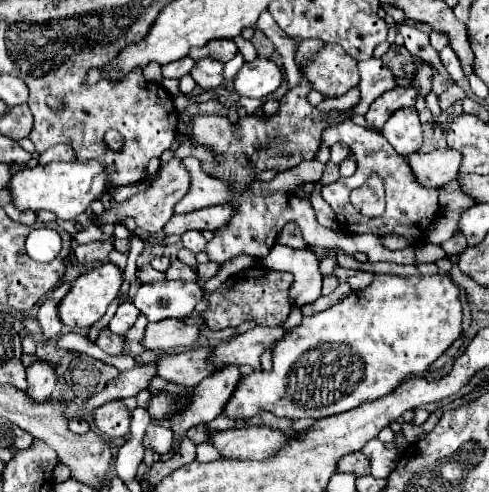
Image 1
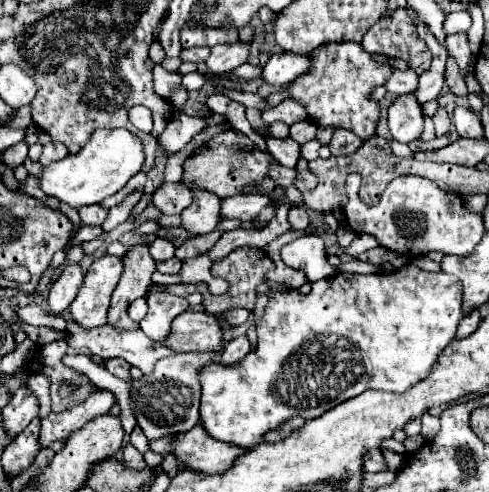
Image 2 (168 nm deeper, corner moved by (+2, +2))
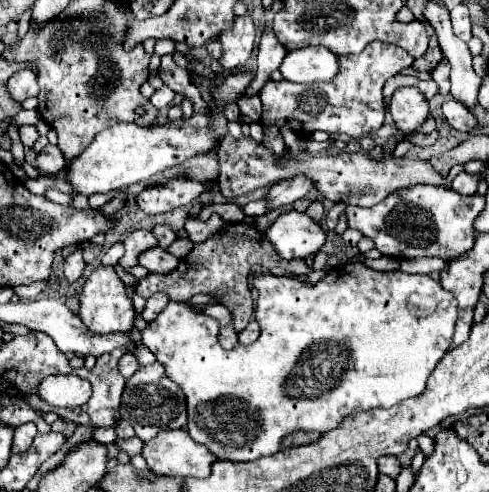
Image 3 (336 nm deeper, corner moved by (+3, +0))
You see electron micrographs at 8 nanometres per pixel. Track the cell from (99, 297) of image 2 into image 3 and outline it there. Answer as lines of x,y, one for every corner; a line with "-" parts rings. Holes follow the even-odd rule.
99,265
91,271
89,279
85,281
81,295
79,295
79,317
85,323
85,327
93,333
113,333
113,331
131,331
133,325
133,303
125,295
125,285
115,273
113,267

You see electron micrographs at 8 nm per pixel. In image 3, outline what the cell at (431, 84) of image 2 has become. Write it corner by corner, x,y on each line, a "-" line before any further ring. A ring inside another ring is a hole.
445,59
431,71
431,79
439,85
439,95
449,95
449,63

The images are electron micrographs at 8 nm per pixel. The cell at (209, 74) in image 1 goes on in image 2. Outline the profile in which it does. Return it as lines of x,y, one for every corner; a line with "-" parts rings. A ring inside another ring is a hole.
234,43
234,45
216,45
212,47
210,57
206,59
206,69
210,73
226,73
246,63
250,53
250,43

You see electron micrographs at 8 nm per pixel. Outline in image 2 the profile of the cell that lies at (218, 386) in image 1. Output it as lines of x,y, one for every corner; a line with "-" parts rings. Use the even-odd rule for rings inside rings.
238,335
238,337
230,339
230,341
226,341
224,351
220,353
218,361
222,365
234,365
234,363
242,361
248,351
250,351
250,339
248,339
248,335

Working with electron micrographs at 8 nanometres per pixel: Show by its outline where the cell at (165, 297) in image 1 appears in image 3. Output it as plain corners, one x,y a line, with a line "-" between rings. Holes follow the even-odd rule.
351,263
349,271
345,265
337,265
333,267
333,271
329,271
325,275
325,279
321,279
315,285
303,285
301,281
287,277
287,275
271,275
271,273
263,273
259,277
254,278
253,287
258,290
259,297
256,302
256,321
261,326
259,338
255,343
251,343
249,347
235,347
231,351
225,351
217,345
217,321
211,317
205,317
197,311
193,311
191,305
187,303
175,303
169,301
167,307
147,325
147,329
141,335
141,341
147,349
151,349
157,357
159,363
165,365
167,375
185,391
187,395
187,413
189,413
189,423
187,423
187,431
193,437
193,441
205,445
209,451
213,451
219,459
229,459
229,461
255,461
259,457
267,457
273,455
281,449
281,439
285,435
291,435
293,431
305,429
305,431
319,431
325,433
333,427
337,427
337,423
341,423
341,419
345,415
353,415
357,411
363,409
371,409
371,407
391,407
403,399
409,397
417,397
423,389
425,383
429,379
429,375
433,373
435,365
443,359
443,355
447,353
447,349
451,347
451,339
453,339
453,327
457,321
457,299
445,291
441,287
439,281
433,281
429,275
409,275
403,271
373,271
361,263
-
297,381
297,397
289,397
289,383

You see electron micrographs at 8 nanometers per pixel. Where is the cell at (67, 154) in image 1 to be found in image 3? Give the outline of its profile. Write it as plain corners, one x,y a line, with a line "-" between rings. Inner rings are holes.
47,145
39,155
37,155
37,169
43,175
55,175
61,173
67,167
67,159
63,157
61,149
57,145

